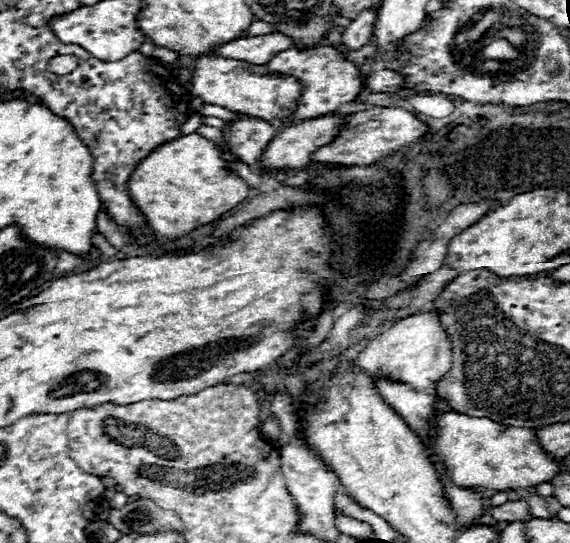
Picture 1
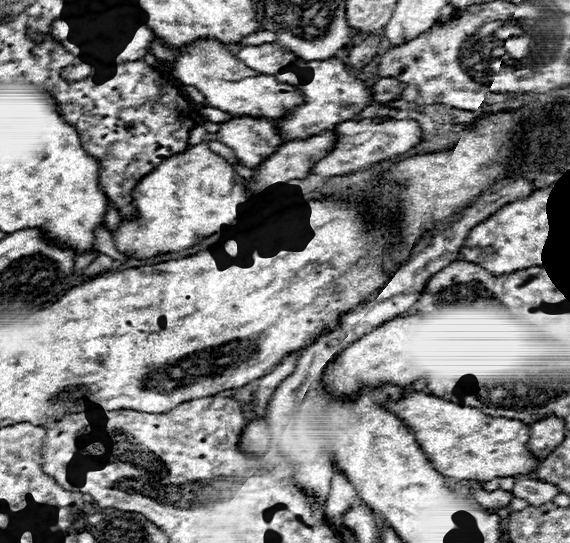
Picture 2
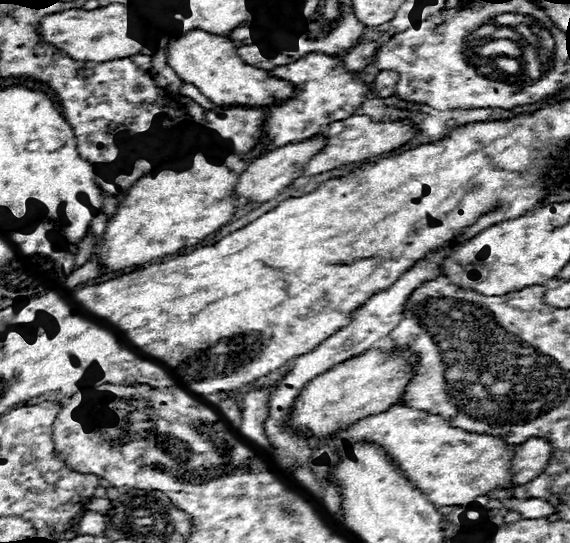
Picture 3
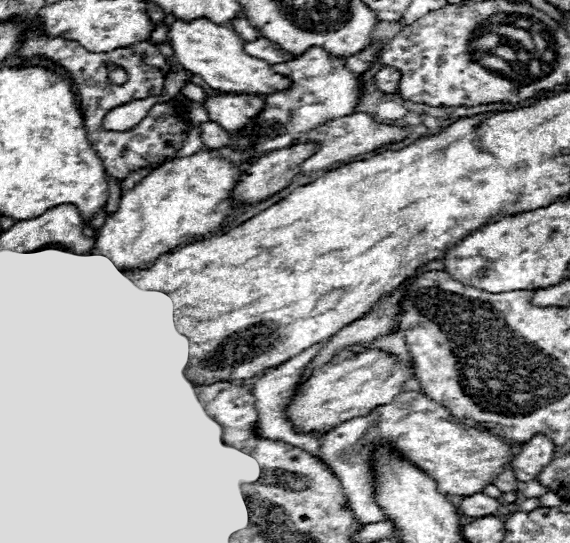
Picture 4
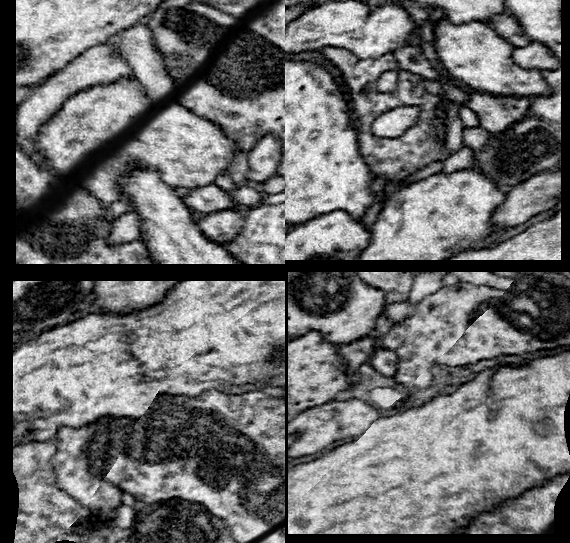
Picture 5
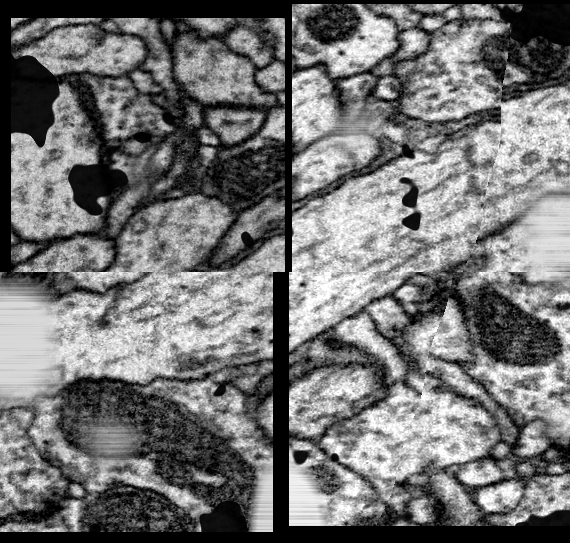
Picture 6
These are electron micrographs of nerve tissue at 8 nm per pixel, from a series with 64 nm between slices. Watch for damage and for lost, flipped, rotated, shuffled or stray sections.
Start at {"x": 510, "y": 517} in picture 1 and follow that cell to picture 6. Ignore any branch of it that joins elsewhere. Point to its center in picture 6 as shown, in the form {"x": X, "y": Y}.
{"x": 477, "y": 475}

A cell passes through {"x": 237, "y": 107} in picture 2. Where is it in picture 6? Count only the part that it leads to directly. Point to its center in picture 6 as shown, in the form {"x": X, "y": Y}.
{"x": 214, "y": 76}

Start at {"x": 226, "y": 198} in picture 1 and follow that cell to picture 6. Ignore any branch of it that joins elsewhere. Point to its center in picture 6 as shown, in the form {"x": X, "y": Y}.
{"x": 163, "y": 243}

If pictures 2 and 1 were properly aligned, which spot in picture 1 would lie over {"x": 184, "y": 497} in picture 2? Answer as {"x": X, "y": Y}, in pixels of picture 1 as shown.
{"x": 205, "y": 484}

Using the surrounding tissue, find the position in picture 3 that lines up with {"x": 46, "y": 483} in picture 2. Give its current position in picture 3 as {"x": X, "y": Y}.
{"x": 59, "y": 465}

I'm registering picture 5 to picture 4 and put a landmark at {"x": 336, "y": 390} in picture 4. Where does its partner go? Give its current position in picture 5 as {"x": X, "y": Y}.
{"x": 93, "y": 118}

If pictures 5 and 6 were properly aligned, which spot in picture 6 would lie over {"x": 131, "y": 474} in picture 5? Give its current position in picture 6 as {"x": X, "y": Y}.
{"x": 84, "y": 466}

